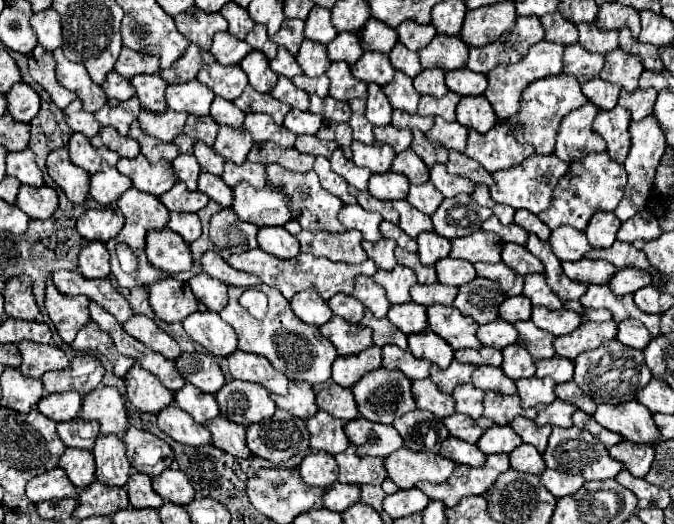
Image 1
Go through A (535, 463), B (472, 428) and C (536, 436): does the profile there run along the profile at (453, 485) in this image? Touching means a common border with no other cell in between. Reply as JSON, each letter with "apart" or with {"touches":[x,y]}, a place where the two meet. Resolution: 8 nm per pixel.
{"A":{"touches":[508,460]},"B":"apart","C":"apart"}

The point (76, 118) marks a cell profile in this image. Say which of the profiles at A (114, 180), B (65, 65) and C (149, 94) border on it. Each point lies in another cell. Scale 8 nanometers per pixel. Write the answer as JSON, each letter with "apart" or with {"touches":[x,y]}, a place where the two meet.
{"A":"apart","B":{"touches":[83,106]},"C":"apart"}

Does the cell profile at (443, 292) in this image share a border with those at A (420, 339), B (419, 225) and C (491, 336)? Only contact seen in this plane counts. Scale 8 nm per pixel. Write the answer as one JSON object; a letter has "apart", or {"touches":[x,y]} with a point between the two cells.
{"A":"apart","B":"apart","C":"apart"}

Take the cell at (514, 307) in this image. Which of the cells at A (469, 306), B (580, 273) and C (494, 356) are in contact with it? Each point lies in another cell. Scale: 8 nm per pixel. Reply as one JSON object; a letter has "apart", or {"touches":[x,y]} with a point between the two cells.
{"A":{"touches":[499,306]},"B":"apart","C":"apart"}

